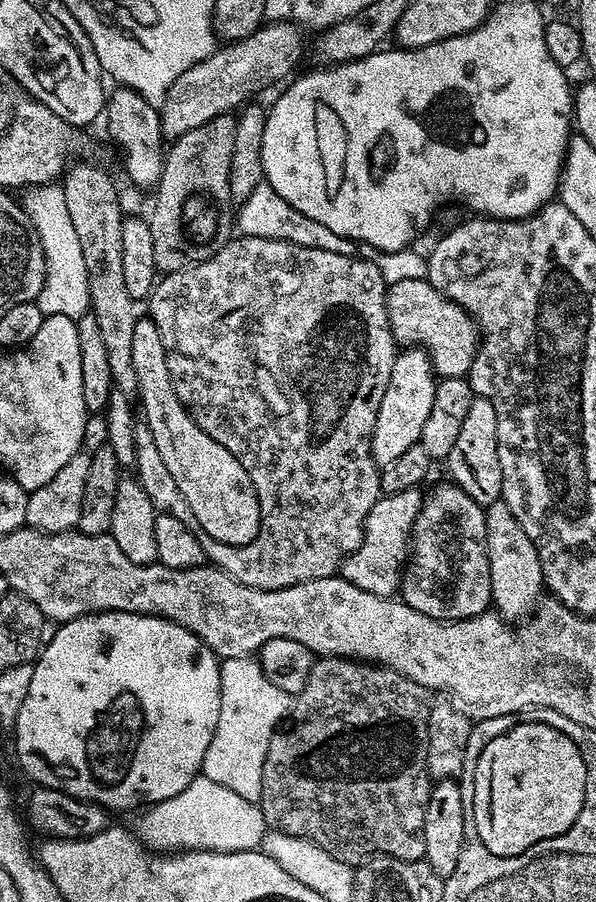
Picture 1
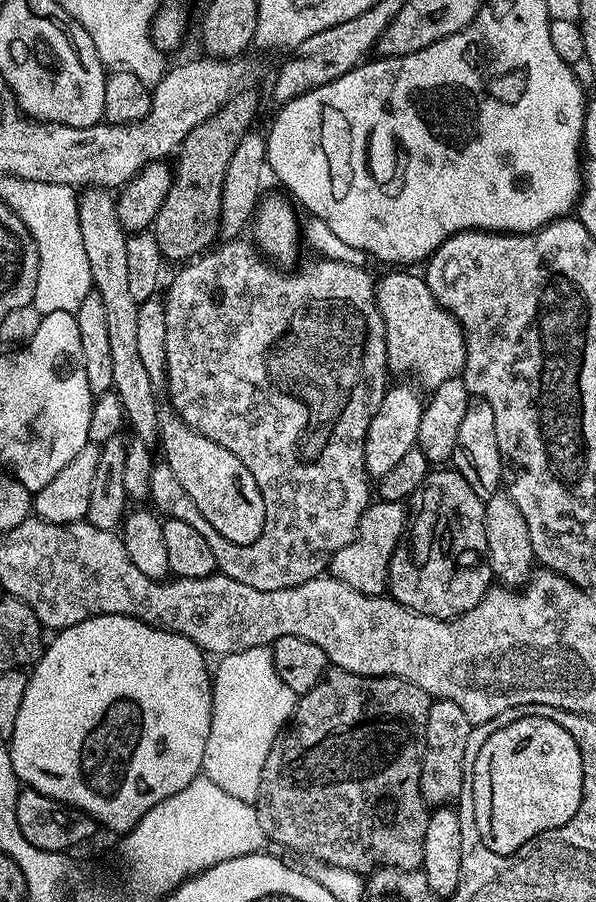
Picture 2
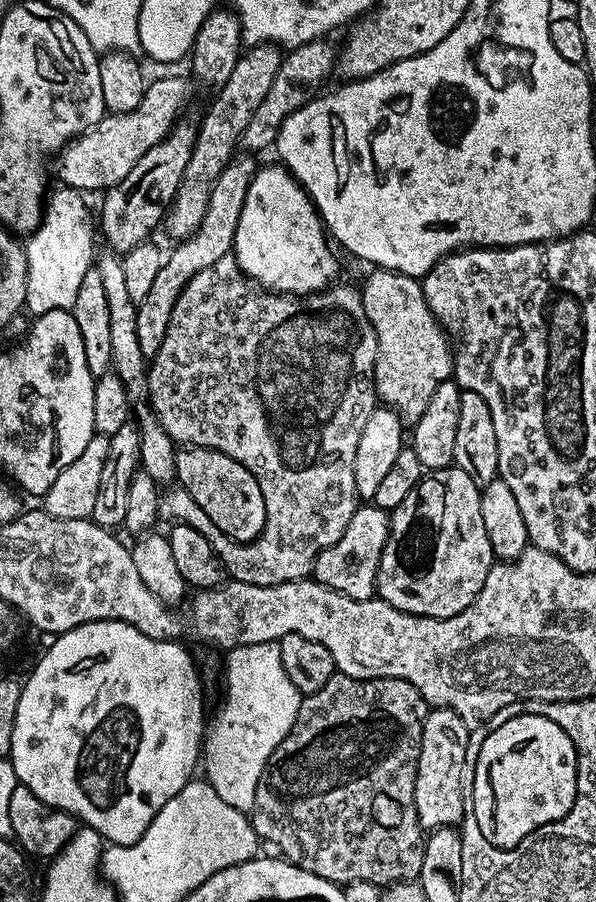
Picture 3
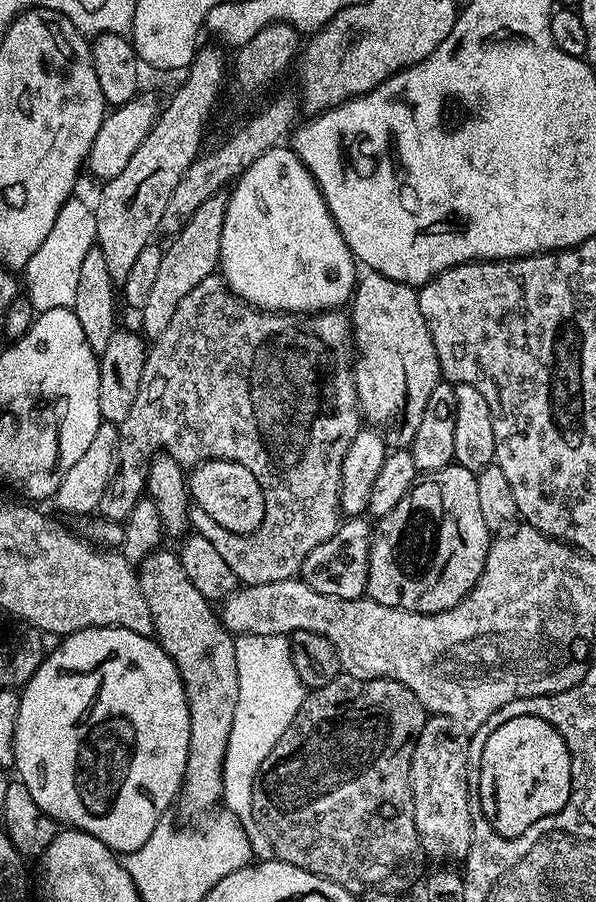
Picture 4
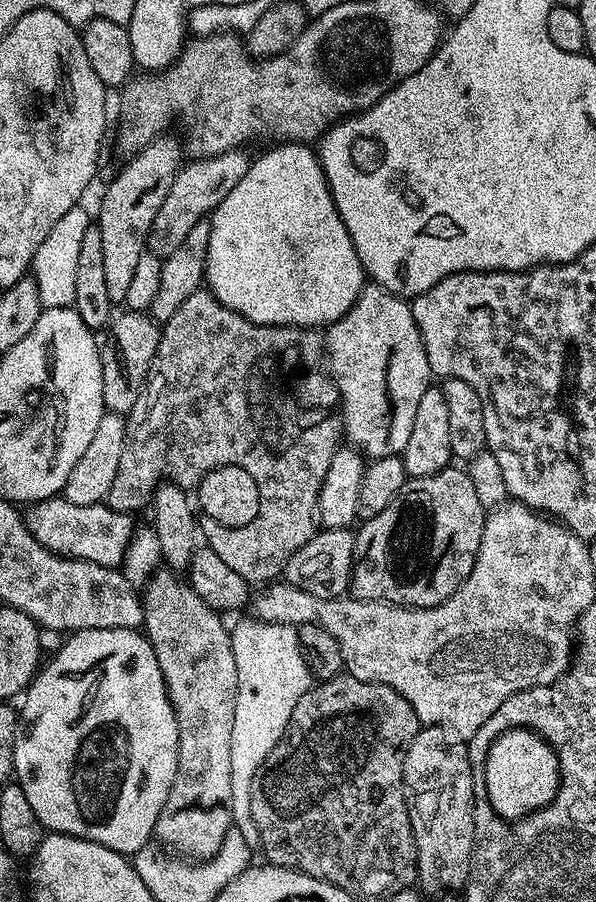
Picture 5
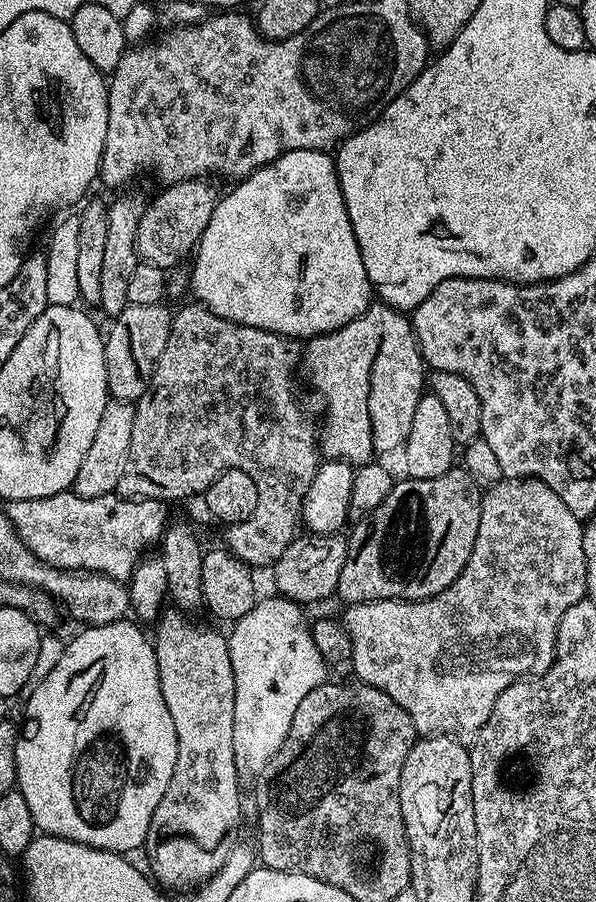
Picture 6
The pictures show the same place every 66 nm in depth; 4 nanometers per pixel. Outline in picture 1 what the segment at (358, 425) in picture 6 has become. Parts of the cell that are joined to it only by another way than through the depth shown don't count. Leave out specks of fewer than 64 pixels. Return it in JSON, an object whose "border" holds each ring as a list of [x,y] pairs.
{"border":[[[407,279],[387,285],[389,324],[397,345],[424,349],[432,360],[437,377],[467,377],[480,346],[480,333],[472,317],[450,298],[438,294],[432,283],[425,279]]]}

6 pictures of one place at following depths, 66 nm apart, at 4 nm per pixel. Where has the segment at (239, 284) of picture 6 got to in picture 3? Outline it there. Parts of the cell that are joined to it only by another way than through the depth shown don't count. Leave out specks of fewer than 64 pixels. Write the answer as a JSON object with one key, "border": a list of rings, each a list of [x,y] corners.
{"border":[[[273,162],[269,168],[257,167],[250,188],[246,190],[246,202],[242,202],[242,216],[238,218],[231,251],[237,266],[248,279],[269,293],[287,293],[301,297],[321,293],[337,283],[336,275],[340,272],[340,264],[331,247],[333,245],[324,221],[320,219],[320,213],[312,205],[306,189],[295,180],[291,172],[279,162]]]}

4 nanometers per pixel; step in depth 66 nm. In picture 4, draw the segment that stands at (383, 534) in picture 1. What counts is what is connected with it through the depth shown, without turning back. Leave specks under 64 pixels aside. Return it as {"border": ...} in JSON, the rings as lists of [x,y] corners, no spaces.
{"border":[[[348,518],[337,528],[336,533],[326,542],[314,546],[310,554],[302,562],[298,573],[310,590],[318,590],[318,594],[326,594],[343,600],[359,600],[365,595],[364,587],[368,577],[368,559],[370,558],[370,542],[373,525],[364,518]]]}

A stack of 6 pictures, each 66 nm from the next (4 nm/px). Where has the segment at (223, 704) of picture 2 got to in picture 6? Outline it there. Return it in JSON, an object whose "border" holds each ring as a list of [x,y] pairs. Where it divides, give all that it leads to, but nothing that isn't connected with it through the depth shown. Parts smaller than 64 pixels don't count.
{"border":[[[272,594],[269,600],[257,599],[250,614],[242,614],[242,618],[231,625],[232,632],[227,633],[230,666],[234,666],[234,754],[236,769],[241,777],[254,778],[263,770],[266,762],[278,754],[294,722],[294,710],[298,710],[298,702],[302,702],[310,690],[325,683],[324,659],[322,654],[318,654],[318,646],[314,646],[309,621],[304,621],[300,612],[303,612],[301,605],[296,601]]]}

